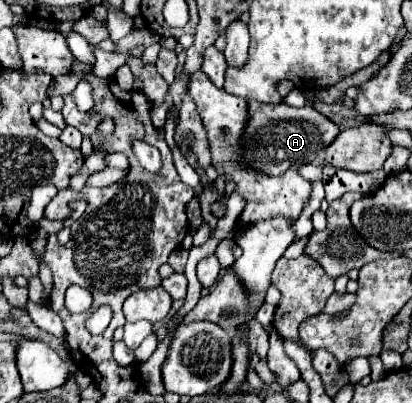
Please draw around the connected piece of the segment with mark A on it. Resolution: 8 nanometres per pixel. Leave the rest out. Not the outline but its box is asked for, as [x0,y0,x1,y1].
[244,101,340,175]

